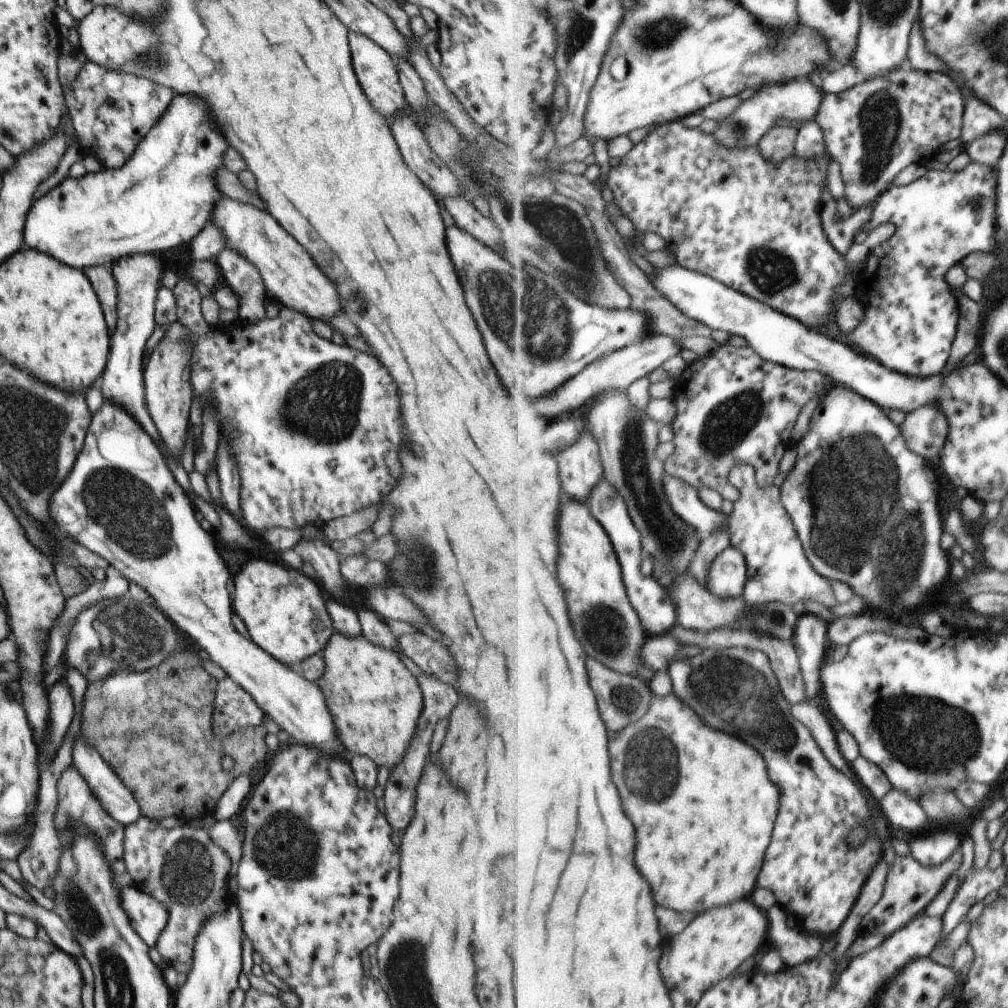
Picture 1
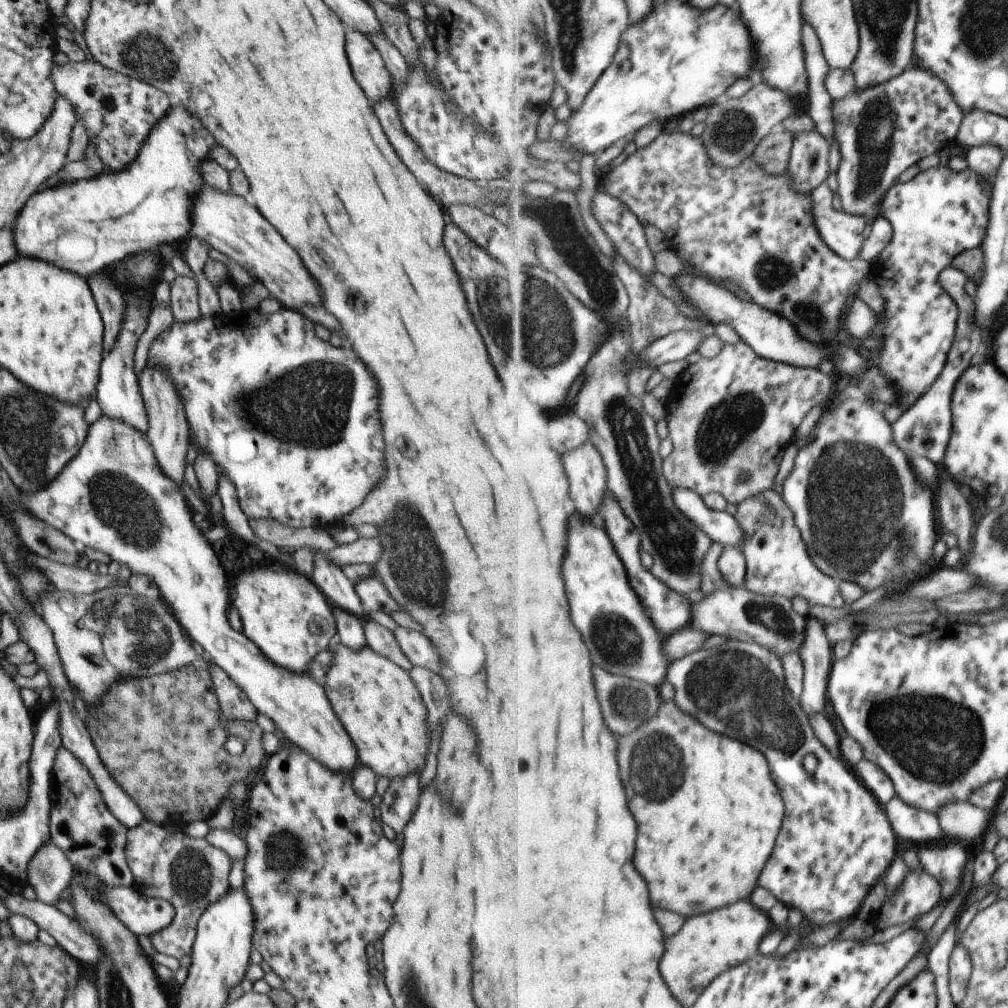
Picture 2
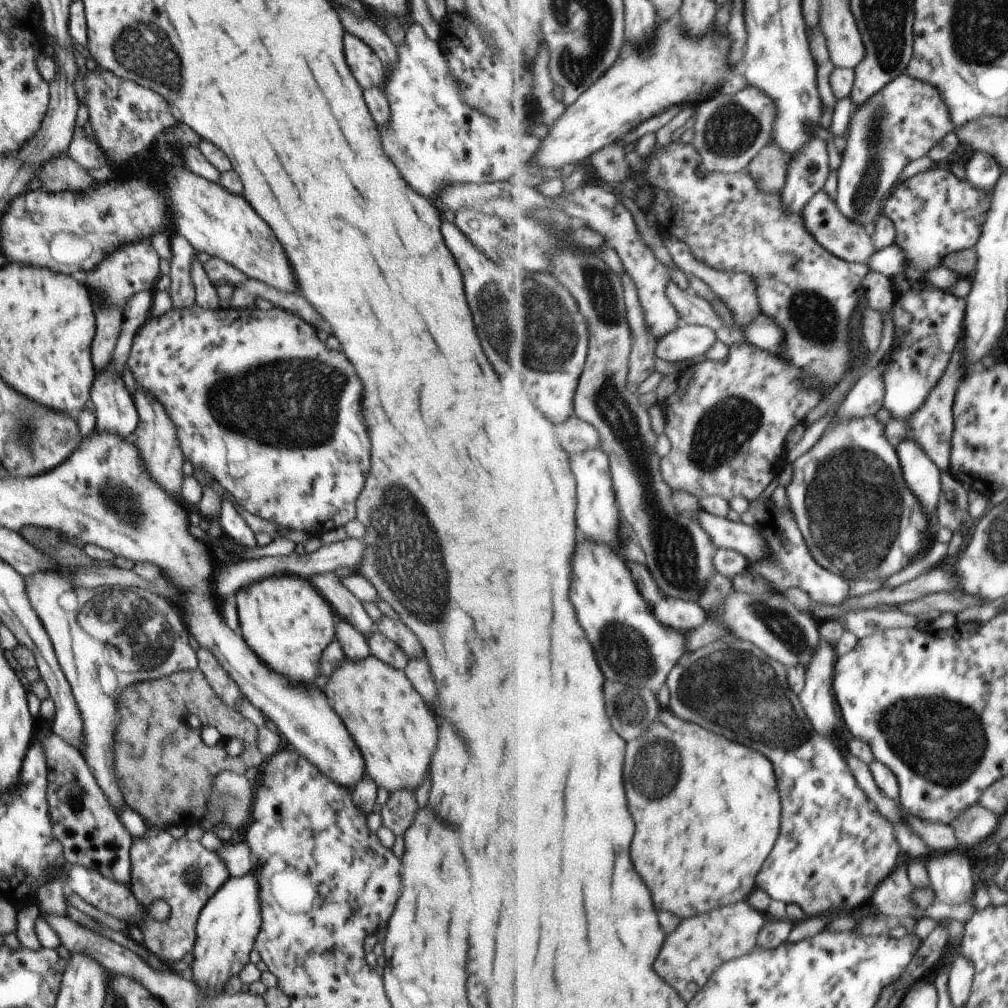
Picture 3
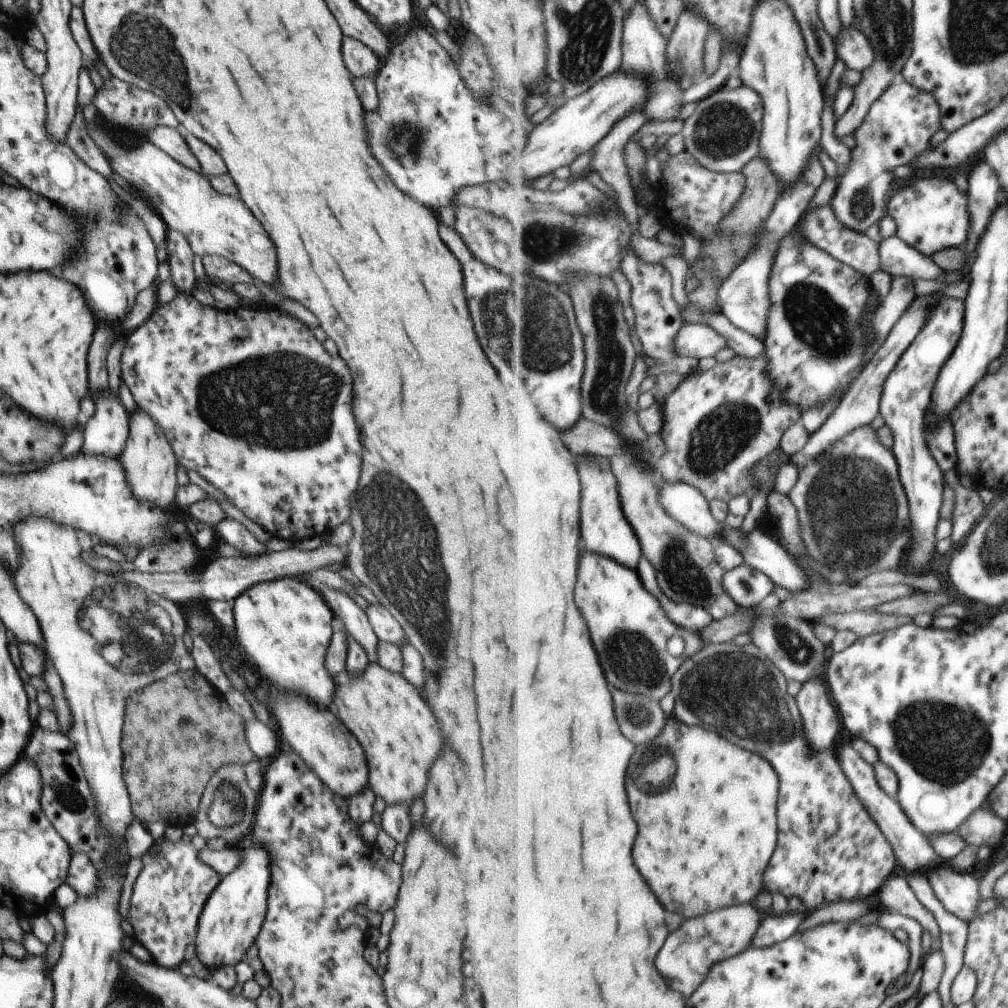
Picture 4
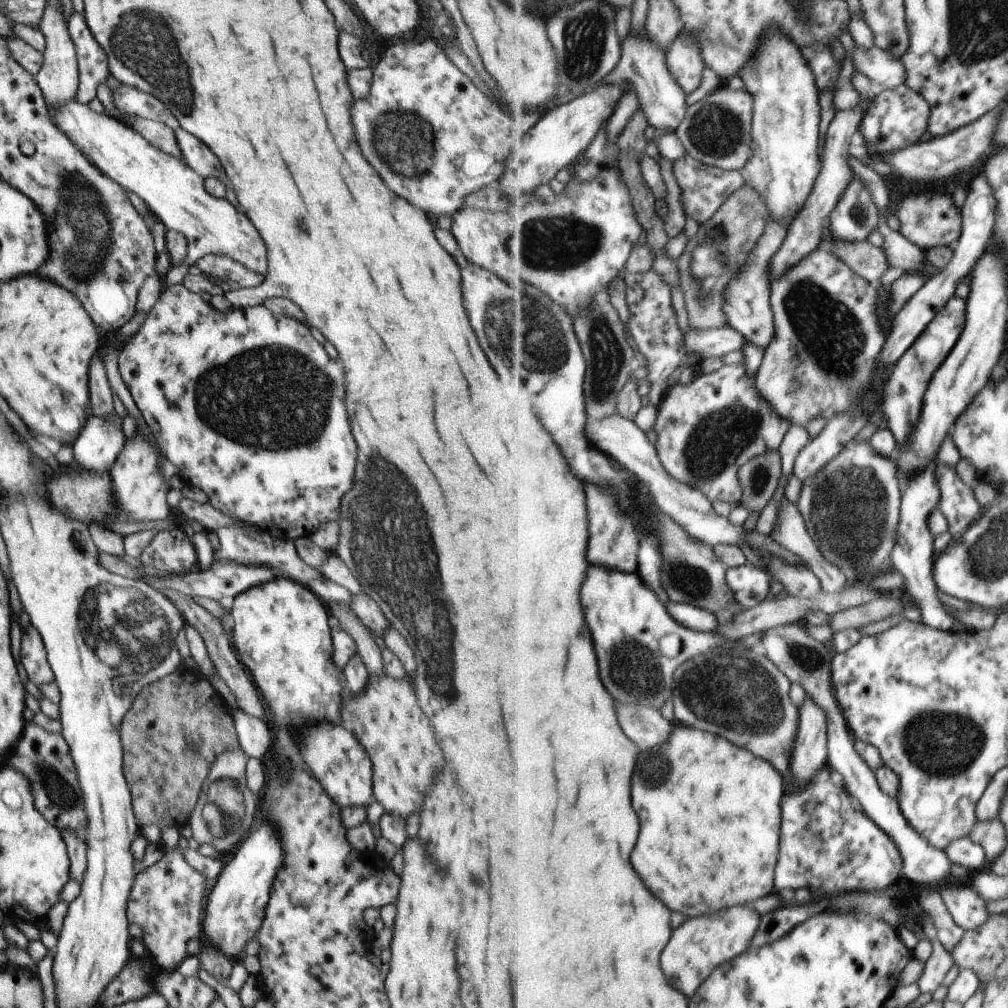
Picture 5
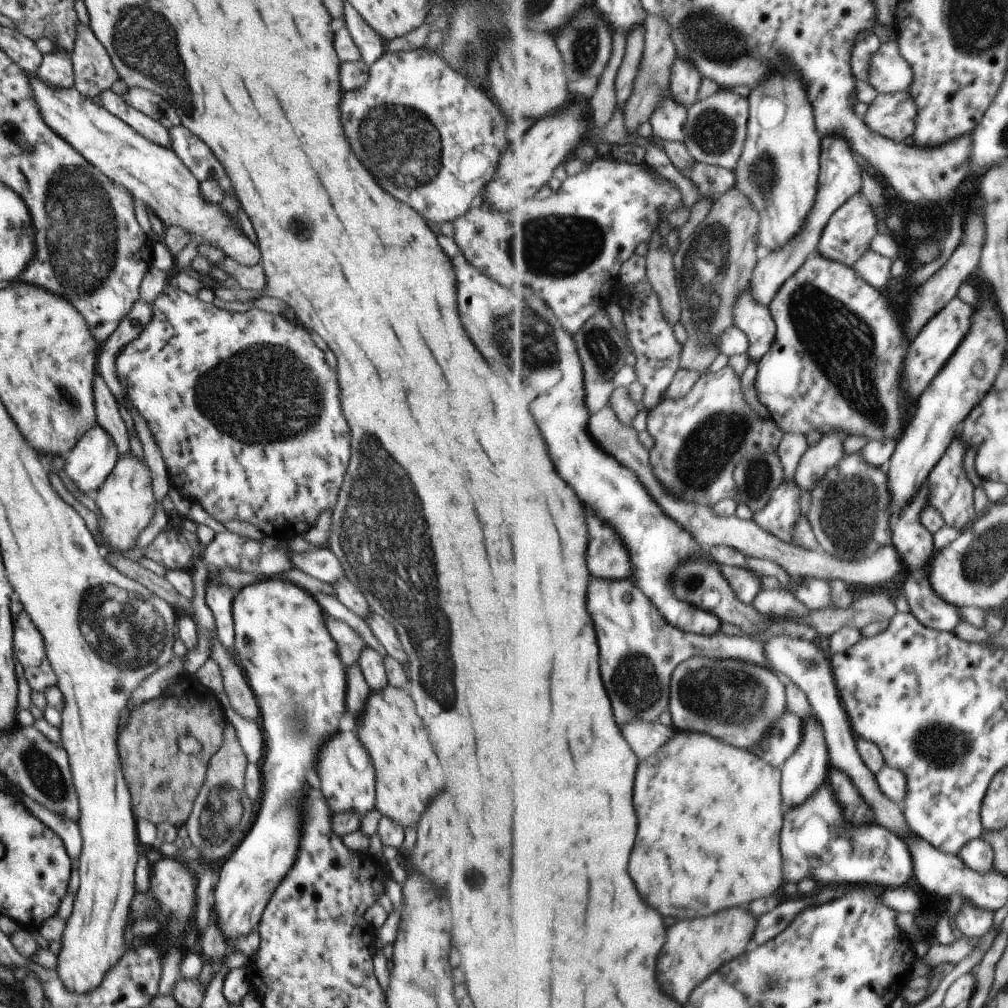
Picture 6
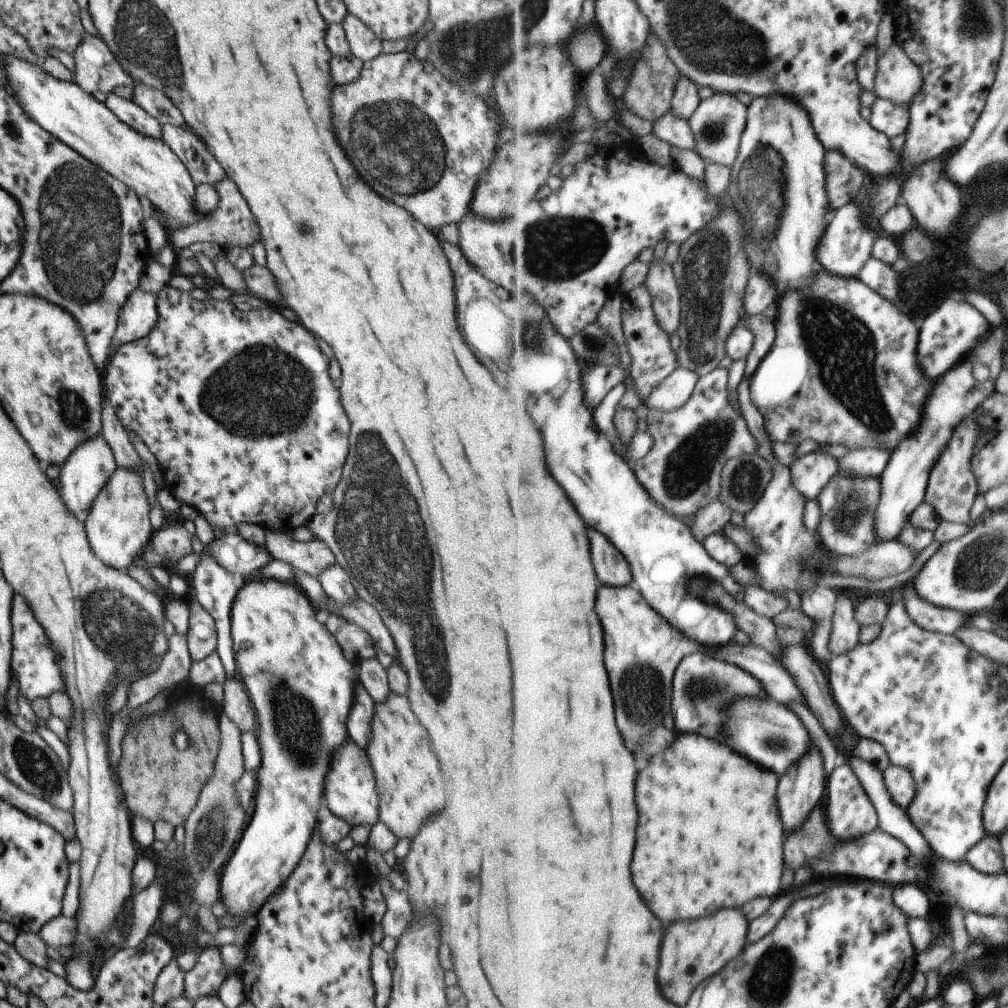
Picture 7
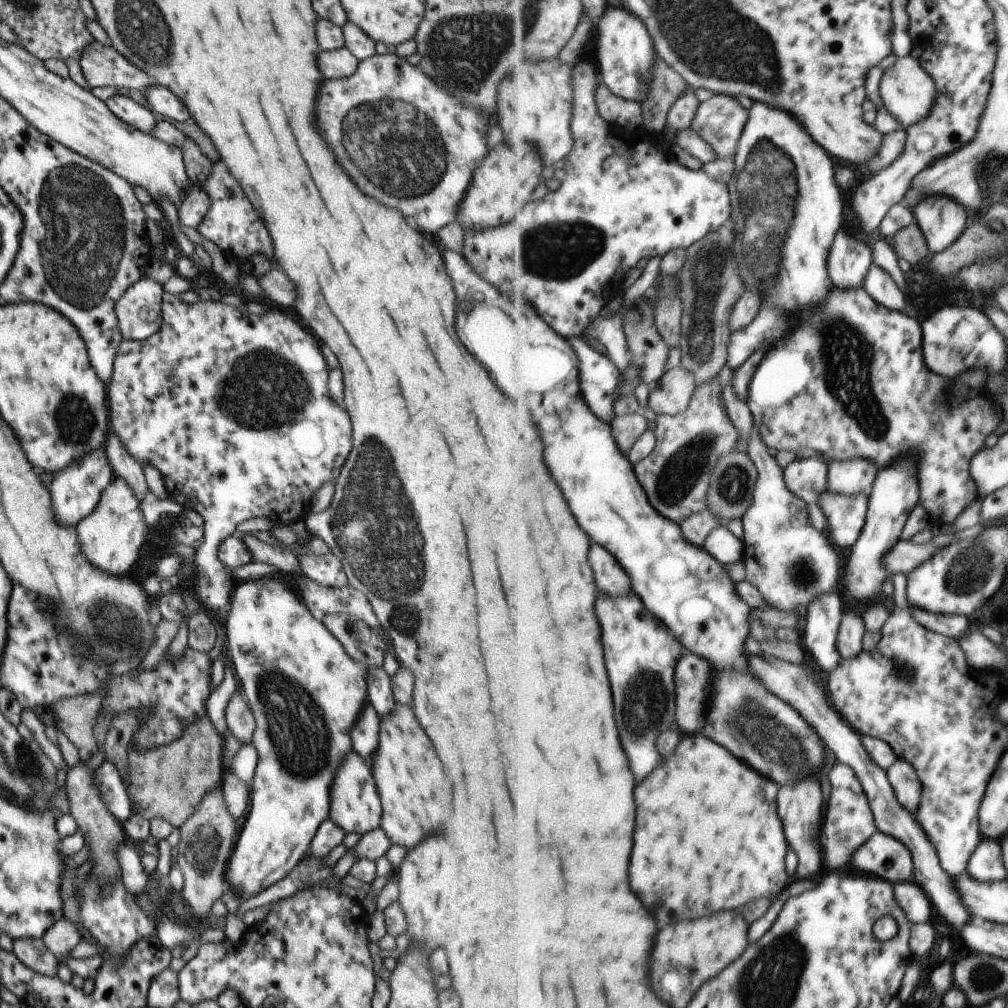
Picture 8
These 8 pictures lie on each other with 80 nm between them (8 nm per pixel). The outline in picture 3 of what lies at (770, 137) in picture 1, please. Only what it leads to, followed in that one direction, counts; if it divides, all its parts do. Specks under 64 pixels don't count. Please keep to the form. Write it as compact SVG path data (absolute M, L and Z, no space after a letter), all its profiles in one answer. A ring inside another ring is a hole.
M769 143L750 162L749 170L763 192L781 193L786 185L789 160L779 145Z

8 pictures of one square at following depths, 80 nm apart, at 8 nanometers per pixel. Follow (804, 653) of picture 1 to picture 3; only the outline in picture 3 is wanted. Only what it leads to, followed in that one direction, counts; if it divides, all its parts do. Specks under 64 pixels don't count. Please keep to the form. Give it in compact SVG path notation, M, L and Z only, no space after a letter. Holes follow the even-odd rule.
M820 640L818 649L814 652L812 658L809 666L806 668L806 685L801 694L799 694L800 701L815 730L832 739L833 726L837 722L837 712L835 712L837 710L835 708L836 700L832 693L832 686L834 666L838 659L838 654L830 642Z

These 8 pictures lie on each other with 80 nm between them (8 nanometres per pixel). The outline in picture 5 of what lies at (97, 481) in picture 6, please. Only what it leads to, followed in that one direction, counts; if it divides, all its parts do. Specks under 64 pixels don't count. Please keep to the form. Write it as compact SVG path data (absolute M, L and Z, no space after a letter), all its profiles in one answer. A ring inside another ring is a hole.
M116 413L106 418L92 414L71 443L72 464L89 472L109 472L124 441L121 418Z

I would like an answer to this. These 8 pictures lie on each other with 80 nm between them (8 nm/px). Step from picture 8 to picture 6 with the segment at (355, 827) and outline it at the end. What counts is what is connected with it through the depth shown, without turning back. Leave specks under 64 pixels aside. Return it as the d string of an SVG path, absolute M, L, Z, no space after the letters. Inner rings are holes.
M337 732L323 742L314 762L319 778L320 791L333 813L352 812L360 818L374 808L373 766L365 748L359 744L353 732Z

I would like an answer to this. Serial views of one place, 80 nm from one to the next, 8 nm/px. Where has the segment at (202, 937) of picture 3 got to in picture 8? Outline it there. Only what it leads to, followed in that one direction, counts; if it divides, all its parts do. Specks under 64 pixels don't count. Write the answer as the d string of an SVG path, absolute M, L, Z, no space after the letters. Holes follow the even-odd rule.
M272 577L236 582L235 588L232 590L230 609L224 622L224 630L224 642L234 668L237 685L255 719L255 730L250 742L257 753L257 764L249 784L249 812L247 812L239 837L224 866L224 882L226 886L228 885L228 888L237 897L241 897L241 902L243 902L247 897L255 896L261 890L265 890L271 884L275 884L277 880L281 880L287 875L292 875L296 864L307 854L308 846L311 844L317 827L322 820L328 817L329 796L327 796L327 790L329 790L333 772L335 772L339 760L351 750L349 728L351 728L351 724L358 717L358 712L362 709L362 706L367 703L366 684L364 681L366 670L343 650L339 641L325 628L321 621L311 617L308 608L299 600L294 589L287 586L287 584L283 584L283 582L279 582L279 580L273 580Z

